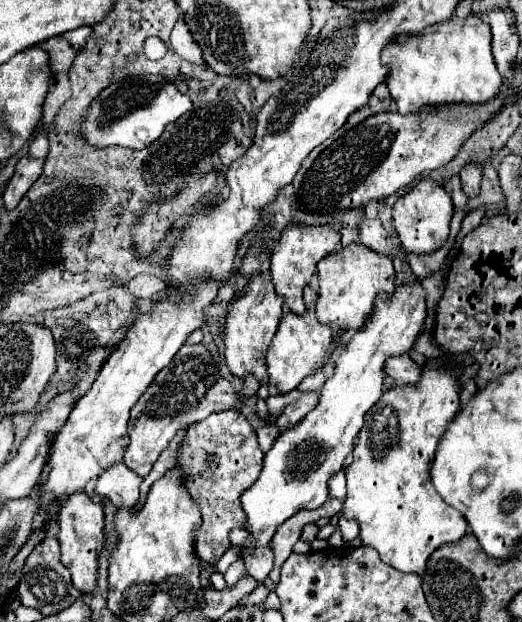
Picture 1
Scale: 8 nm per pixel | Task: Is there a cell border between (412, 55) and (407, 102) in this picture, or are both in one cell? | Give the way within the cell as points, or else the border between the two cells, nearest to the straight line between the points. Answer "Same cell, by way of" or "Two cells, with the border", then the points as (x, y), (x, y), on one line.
Same cell, by way of (421, 79)

